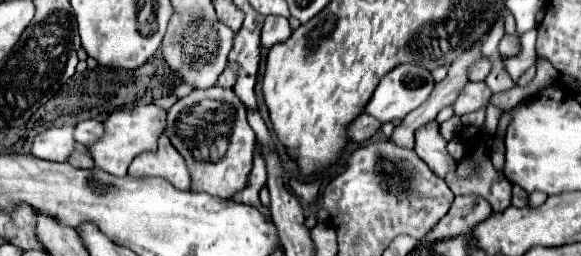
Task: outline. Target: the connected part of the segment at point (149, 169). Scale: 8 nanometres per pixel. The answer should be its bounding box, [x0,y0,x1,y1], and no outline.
[129,134,191,190]

